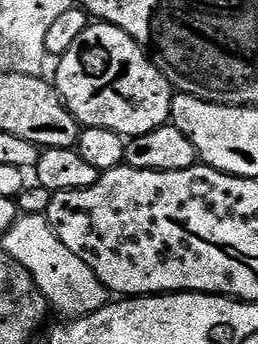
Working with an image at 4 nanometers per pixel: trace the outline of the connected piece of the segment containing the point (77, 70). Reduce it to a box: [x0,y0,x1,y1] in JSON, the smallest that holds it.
[52,22,172,137]

